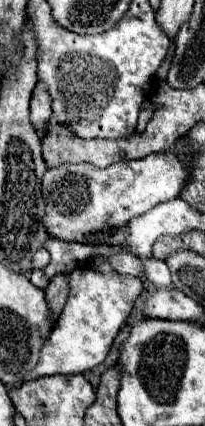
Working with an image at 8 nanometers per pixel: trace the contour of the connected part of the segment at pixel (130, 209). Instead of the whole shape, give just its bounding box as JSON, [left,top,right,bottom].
[42,150,186,244]

